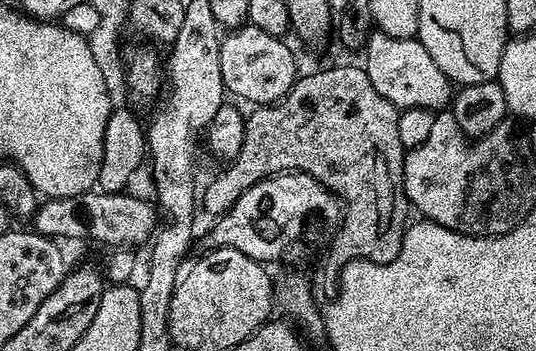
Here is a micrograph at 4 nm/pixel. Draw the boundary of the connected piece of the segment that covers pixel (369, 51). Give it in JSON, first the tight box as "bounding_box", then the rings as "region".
{"bounding_box":[363,31,454,112],"region":[[[373,31],[363,49],[365,61],[363,67],[367,78],[371,78],[371,86],[387,98],[399,110],[402,108],[426,108],[432,112],[444,109],[452,101],[454,85],[435,66],[435,58],[427,54],[421,41],[414,38],[391,38],[382,32]]]}

